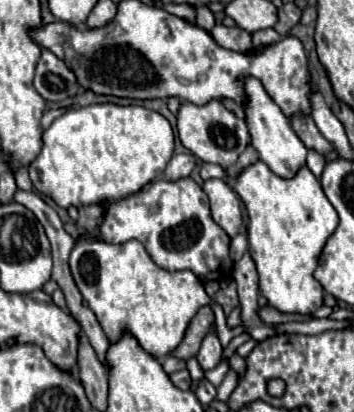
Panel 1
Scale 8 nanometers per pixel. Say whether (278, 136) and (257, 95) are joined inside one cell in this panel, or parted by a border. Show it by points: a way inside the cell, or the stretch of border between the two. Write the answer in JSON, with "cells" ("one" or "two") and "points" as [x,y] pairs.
{"cells":"one","points":[[268,114]]}

